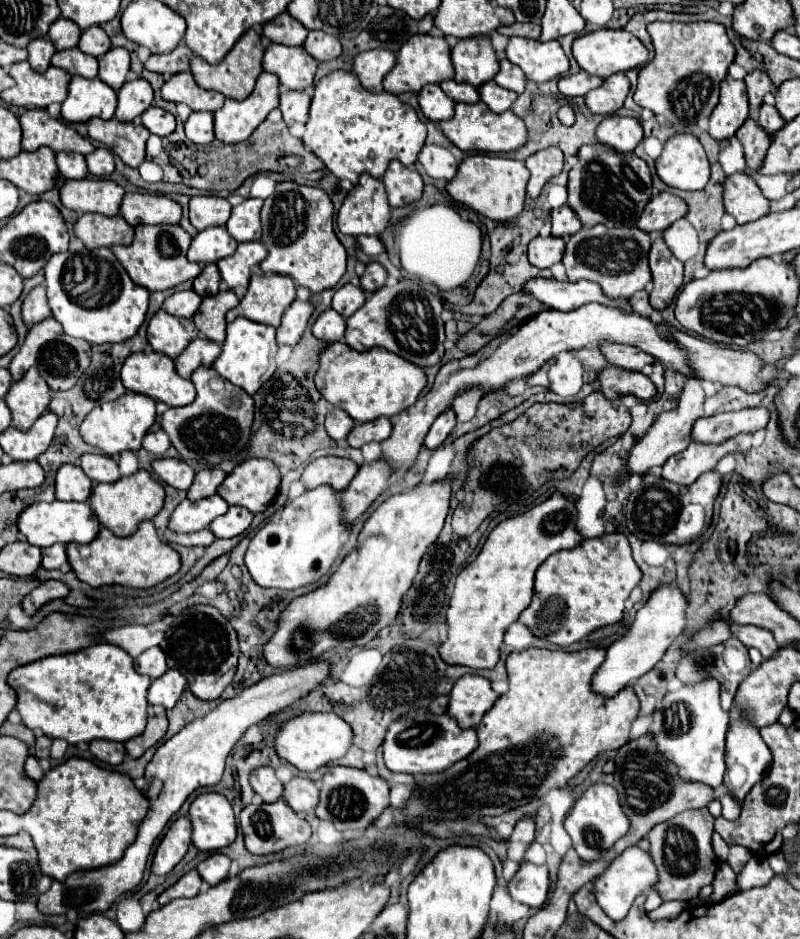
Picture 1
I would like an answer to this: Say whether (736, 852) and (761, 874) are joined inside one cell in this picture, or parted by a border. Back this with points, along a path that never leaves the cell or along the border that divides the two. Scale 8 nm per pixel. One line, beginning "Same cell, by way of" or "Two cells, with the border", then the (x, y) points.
Two cells, with the border (737, 876), (742, 872), (742, 869), (746, 866), (746, 863), (748, 863), (748, 861), (753, 856)

